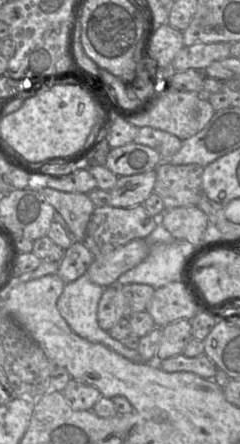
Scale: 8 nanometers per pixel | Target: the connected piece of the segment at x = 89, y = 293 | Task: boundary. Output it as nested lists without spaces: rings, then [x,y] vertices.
[[[85,273],[75,281],[65,284],[63,292],[57,300],[57,309],[70,328],[80,337],[93,343],[103,344],[130,361],[143,362],[137,349],[127,348],[121,341],[112,338],[107,331],[99,326],[97,310],[104,290],[105,288],[93,283],[89,275]]]

